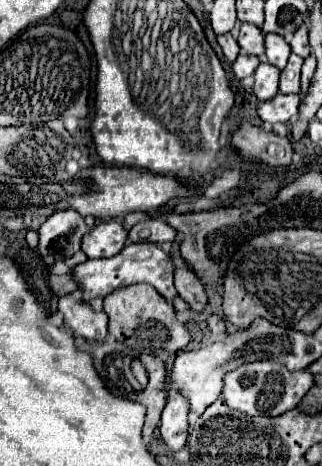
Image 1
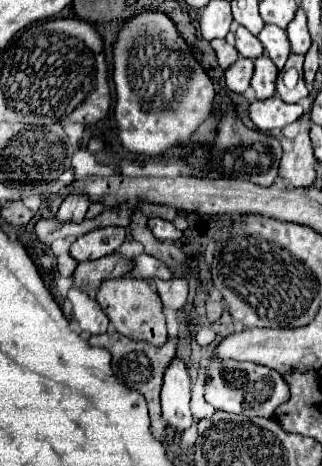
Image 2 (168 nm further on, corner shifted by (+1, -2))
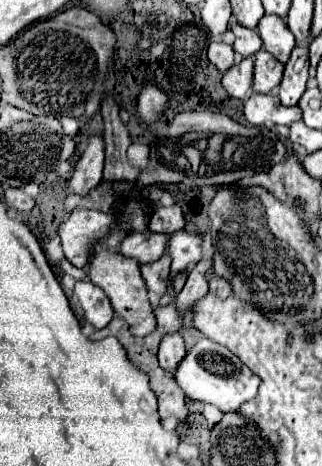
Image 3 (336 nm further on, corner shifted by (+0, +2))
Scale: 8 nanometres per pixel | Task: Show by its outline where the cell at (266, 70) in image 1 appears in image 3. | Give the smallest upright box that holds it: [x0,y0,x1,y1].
[254,49,284,93]

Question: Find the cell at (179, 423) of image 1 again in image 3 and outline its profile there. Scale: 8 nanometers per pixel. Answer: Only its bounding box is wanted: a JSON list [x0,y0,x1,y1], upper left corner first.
[158,333,186,373]

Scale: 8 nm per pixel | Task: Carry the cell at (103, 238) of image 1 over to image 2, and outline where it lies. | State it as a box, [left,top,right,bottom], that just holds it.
[69,227,125,261]

